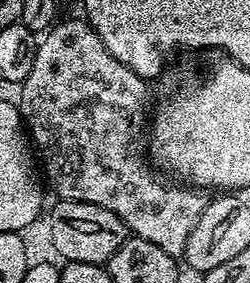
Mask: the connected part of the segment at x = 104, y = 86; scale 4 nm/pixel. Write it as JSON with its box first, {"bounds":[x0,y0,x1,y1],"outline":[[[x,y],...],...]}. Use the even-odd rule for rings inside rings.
{"bounds":[19,18,207,257],"outline":[[[62,18],[60,21],[54,23],[48,31],[44,32],[43,38],[37,45],[35,66],[32,67],[31,73],[27,73],[25,82],[20,84],[19,87],[19,91],[21,91],[21,99],[19,98],[21,117],[26,128],[31,132],[31,139],[35,144],[36,150],[39,152],[39,155],[39,150],[41,150],[41,155],[45,158],[45,175],[49,178],[49,183],[53,186],[54,193],[61,195],[57,197],[60,197],[62,200],[71,203],[99,205],[103,209],[115,213],[115,217],[122,219],[125,223],[126,232],[132,233],[136,238],[142,239],[143,241],[151,241],[151,245],[159,245],[159,249],[163,249],[163,253],[171,253],[175,257],[184,256],[187,239],[191,237],[191,231],[195,229],[195,225],[199,225],[199,217],[203,217],[207,199],[206,196],[201,196],[204,194],[202,194],[200,190],[194,189],[192,186],[177,185],[181,187],[172,187],[171,184],[164,183],[164,181],[160,179],[162,176],[154,170],[150,160],[143,154],[142,144],[141,147],[137,144],[137,127],[143,126],[144,123],[146,126],[147,116],[151,111],[151,103],[149,107],[150,84],[139,73],[127,69],[127,65],[123,65],[123,61],[115,61],[115,57],[111,57],[107,45],[103,45],[99,33],[95,33],[93,26],[84,18],[64,19],[65,18]]]}

